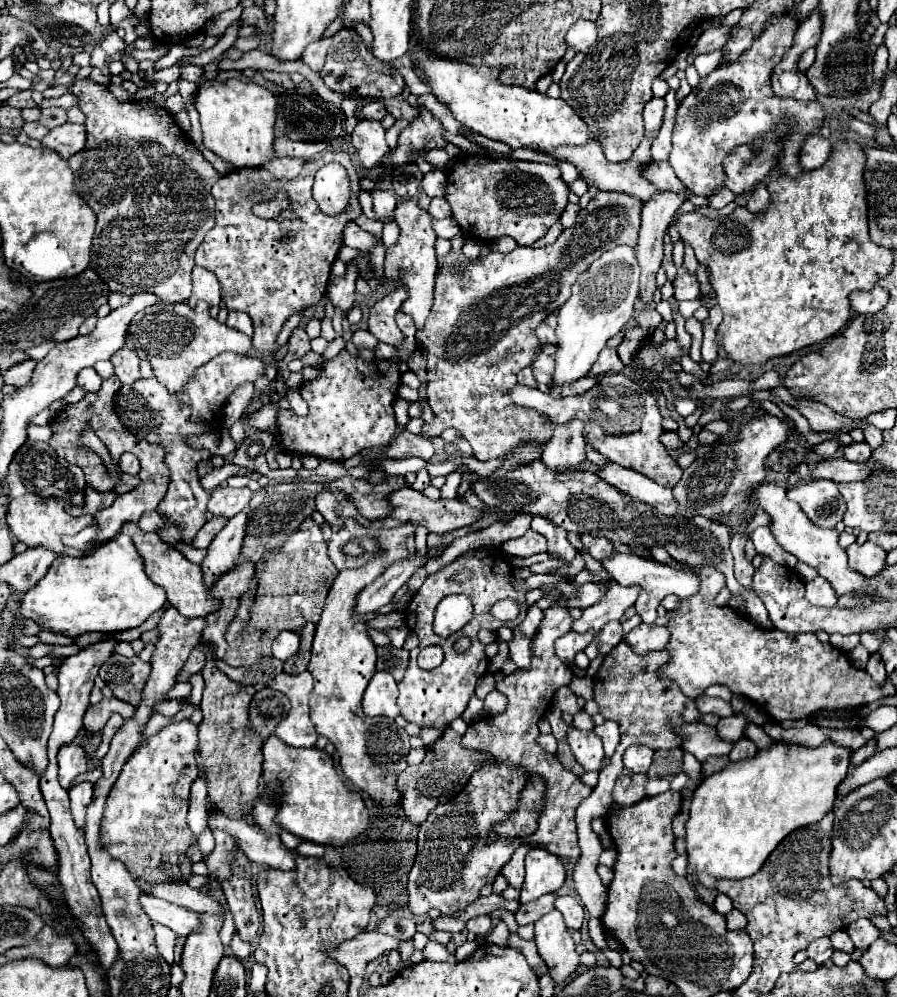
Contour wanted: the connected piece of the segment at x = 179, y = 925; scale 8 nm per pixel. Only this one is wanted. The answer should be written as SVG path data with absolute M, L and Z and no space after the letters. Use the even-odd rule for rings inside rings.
M140 893L138 903L152 921L158 921L160 925L170 927L176 935L188 937L192 931L200 929L198 913L192 913L184 907L178 907L174 903L168 903L164 899L158 899L158 897L152 897L146 893Z

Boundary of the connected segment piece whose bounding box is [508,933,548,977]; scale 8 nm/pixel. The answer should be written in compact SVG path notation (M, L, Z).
M512 933L512 935L510 935L508 945L510 945L512 949L516 949L516 951L524 953L524 957L526 957L528 965L532 967L532 971L536 973L536 977L542 977L542 975L546 975L546 973L548 973L548 967L546 967L544 959L540 957L540 953L538 953L538 949L536 949L536 943L534 943L534 941L518 939L518 935L516 935L516 933Z

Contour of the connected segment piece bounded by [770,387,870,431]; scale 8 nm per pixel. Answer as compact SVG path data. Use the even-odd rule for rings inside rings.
M776 387L776 389L770 389L772 395L776 395L784 405L790 405L794 409L798 409L810 423L810 427L814 431L838 431L838 429L844 429L848 427L850 431L852 429L860 429L864 431L866 427L870 427L868 421L860 419L848 419L844 415L838 415L834 411L830 411L830 407L818 403L818 401L812 401L812 399L798 399L794 397L792 393L786 393L786 387Z

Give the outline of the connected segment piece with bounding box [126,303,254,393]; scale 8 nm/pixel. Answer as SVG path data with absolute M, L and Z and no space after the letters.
M156 303L146 311L134 315L128 333L126 333L126 347L134 349L140 359L148 359L154 377L170 391L178 393L190 383L194 371L206 365L220 353L232 351L238 355L252 355L252 339L242 335L236 329L228 329L224 323L214 319L208 311L206 303L198 303L190 309L186 303Z

